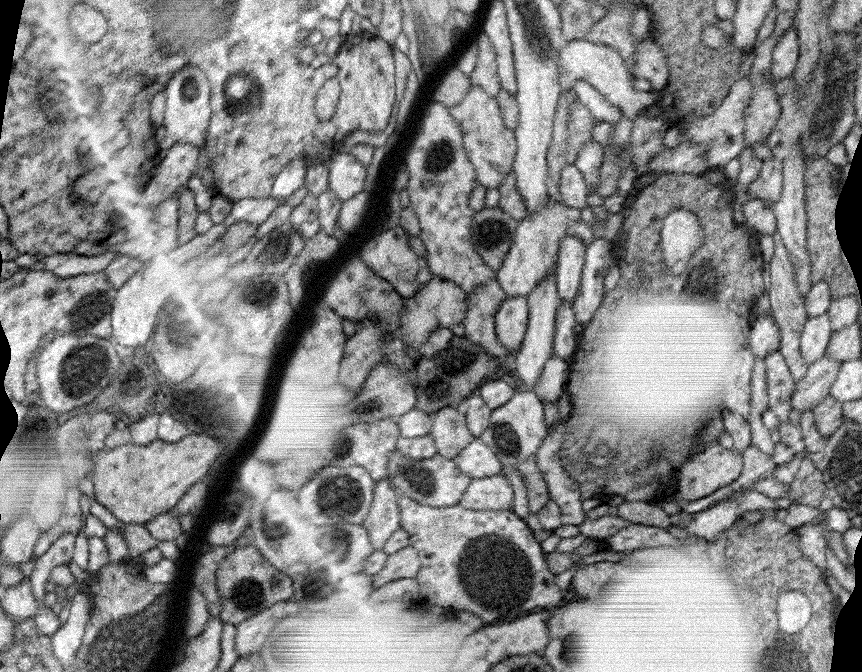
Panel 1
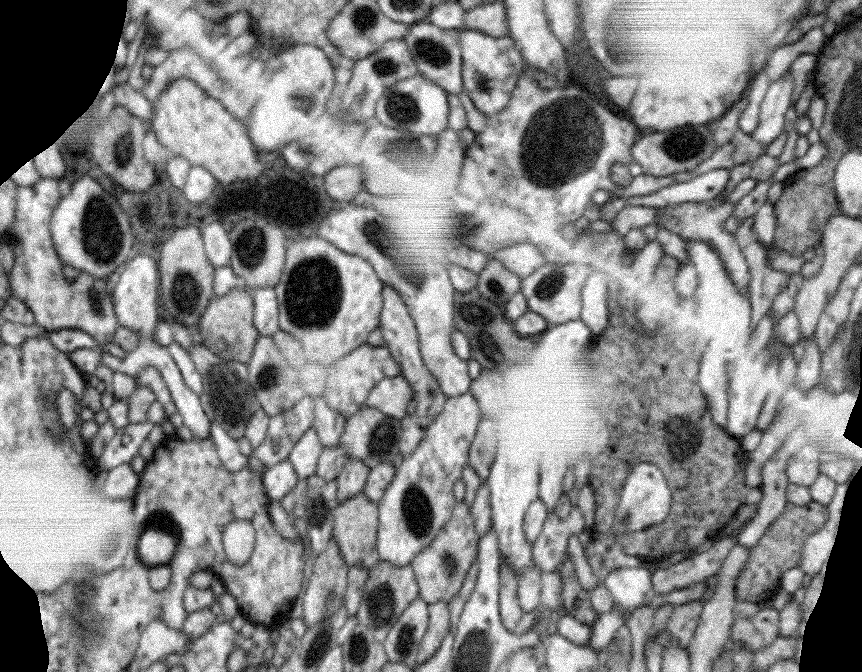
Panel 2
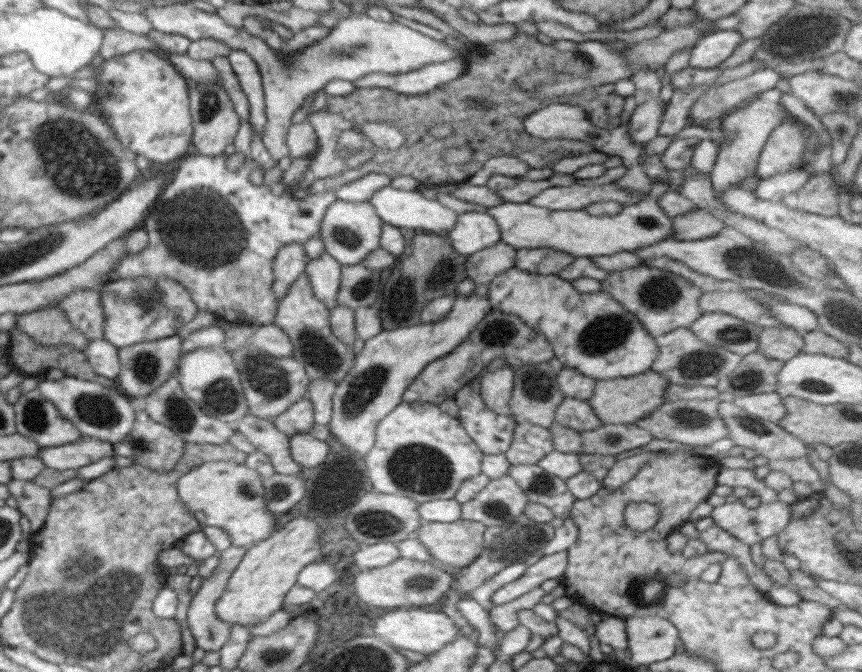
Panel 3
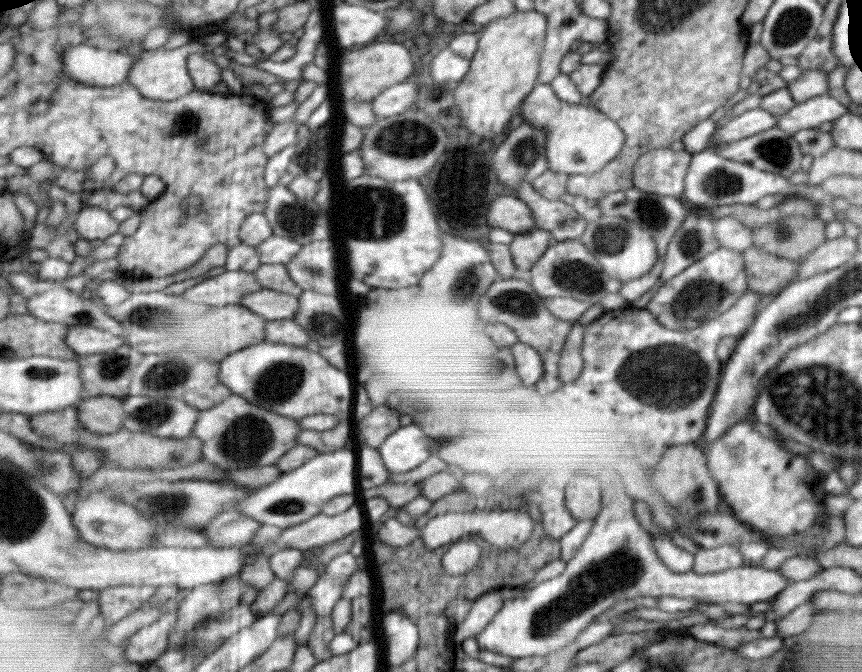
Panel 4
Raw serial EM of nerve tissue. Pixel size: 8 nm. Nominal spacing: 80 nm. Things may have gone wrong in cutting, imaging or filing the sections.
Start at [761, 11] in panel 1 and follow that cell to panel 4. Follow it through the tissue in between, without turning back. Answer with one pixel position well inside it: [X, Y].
[235, 653]

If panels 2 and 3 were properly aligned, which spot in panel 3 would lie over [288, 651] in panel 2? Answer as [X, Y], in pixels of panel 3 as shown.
[743, 447]

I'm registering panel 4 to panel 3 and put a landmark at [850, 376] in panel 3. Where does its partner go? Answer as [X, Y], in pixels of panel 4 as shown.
[14, 393]

